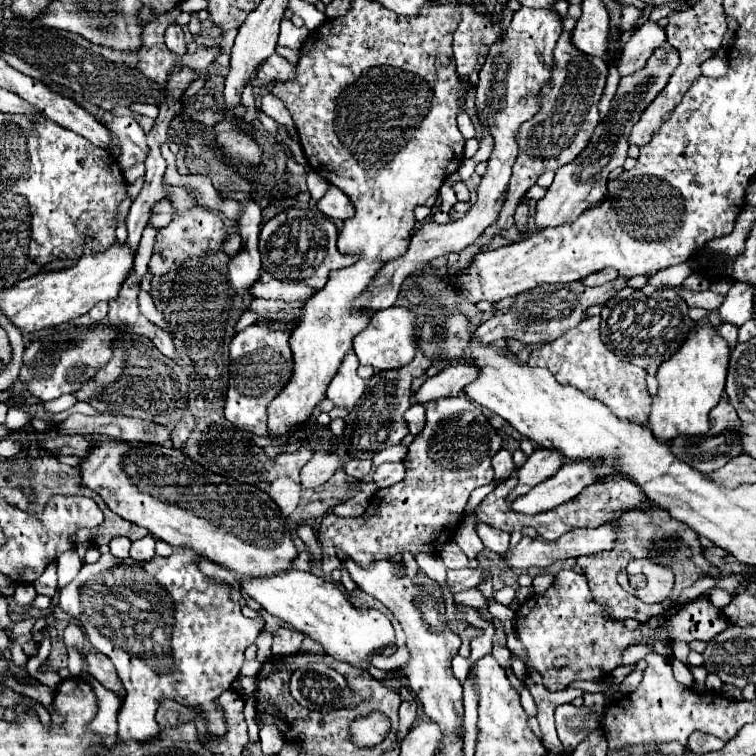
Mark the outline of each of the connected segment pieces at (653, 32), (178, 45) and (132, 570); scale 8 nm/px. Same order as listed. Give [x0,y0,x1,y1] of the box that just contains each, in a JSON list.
[[617,21,663,75],[165,23,187,55],[61,547,263,741]]

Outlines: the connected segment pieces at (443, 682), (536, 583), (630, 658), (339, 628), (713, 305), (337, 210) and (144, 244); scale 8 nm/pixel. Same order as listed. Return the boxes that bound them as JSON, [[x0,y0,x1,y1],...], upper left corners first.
[[343,557,463,729],[533,573,555,595],[621,645,651,665],[239,569,395,669],[677,287,723,311],[317,185,355,219],[133,227,155,283]]

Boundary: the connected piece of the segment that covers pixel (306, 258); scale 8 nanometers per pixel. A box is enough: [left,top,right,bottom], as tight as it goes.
[259,205,351,291]

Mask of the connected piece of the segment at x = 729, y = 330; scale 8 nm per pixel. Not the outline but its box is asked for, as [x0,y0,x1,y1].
[719,325,737,349]

